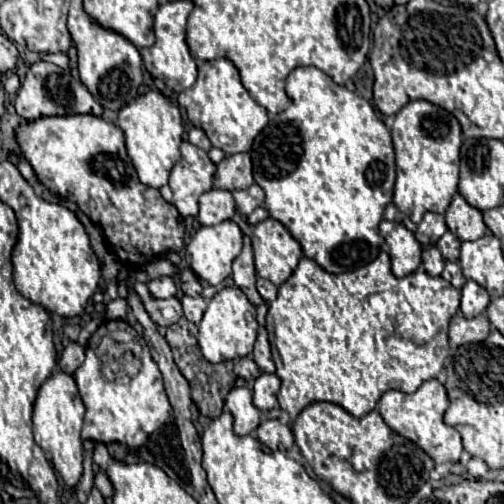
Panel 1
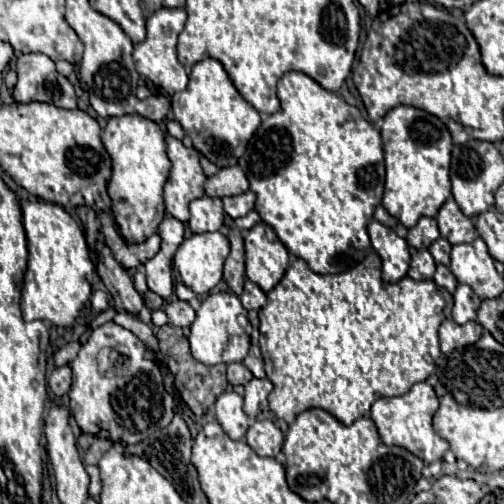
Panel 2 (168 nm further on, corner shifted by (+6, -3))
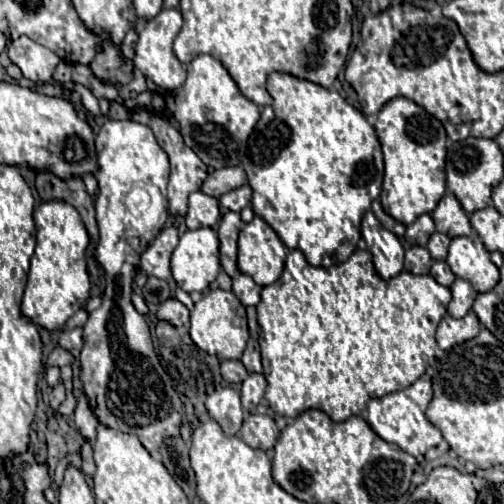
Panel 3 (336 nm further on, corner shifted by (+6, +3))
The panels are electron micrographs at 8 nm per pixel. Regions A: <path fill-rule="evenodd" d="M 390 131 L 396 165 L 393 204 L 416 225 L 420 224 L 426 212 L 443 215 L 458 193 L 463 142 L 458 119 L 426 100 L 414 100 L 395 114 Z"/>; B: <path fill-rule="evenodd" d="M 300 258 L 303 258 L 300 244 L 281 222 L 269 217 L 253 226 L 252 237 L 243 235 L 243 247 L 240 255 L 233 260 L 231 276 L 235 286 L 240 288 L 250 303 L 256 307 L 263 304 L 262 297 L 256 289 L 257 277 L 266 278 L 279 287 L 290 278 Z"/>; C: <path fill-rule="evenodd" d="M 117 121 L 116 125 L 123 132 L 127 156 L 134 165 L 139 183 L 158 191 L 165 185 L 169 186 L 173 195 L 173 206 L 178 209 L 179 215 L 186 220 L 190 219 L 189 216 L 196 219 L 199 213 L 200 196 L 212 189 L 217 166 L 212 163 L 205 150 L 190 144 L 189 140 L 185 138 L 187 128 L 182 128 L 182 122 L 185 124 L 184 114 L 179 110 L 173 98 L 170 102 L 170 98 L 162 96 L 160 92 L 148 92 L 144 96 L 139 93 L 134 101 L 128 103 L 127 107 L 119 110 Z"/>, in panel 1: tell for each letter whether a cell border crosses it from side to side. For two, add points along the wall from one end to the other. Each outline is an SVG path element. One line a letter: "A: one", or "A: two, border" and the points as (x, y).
A: one
B: two, border (251, 237), (252, 256), (255, 272), (258, 275)
C: two, border (184, 137), (179, 144), (180, 157), (171, 167), (167, 184)

